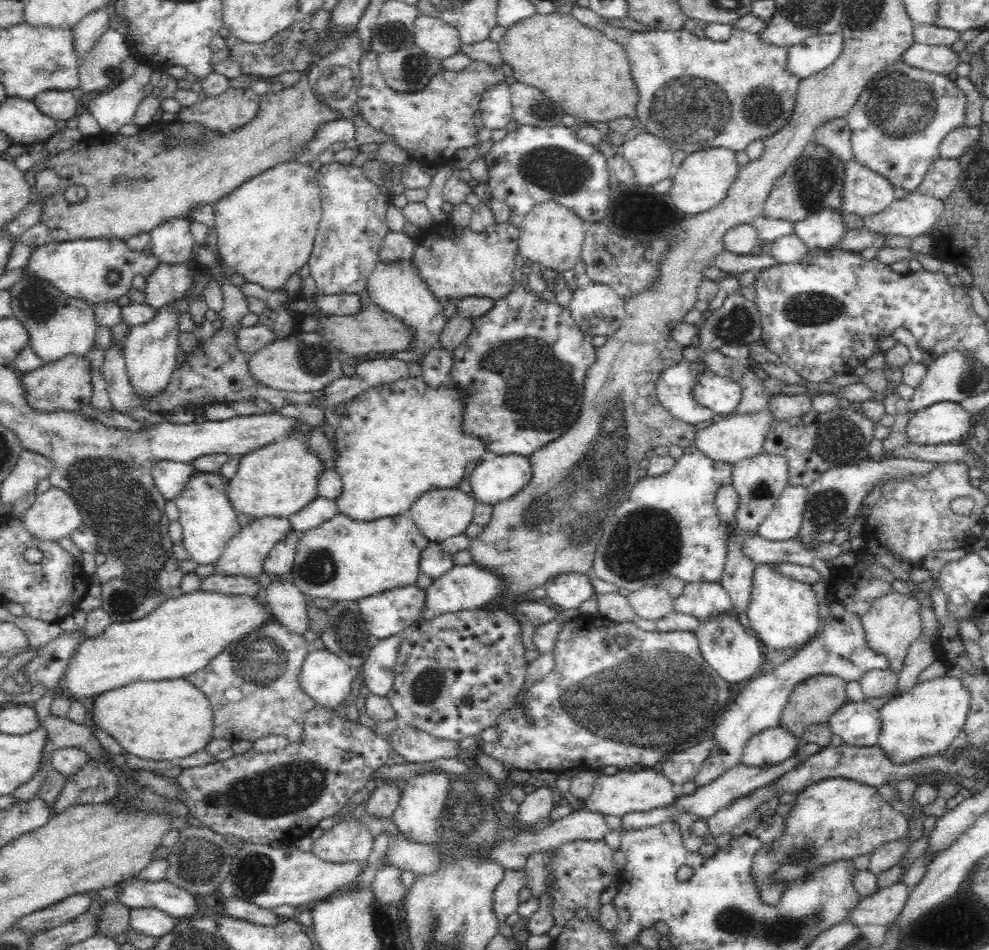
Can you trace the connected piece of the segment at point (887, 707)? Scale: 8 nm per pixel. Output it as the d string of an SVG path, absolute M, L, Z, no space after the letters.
M946 674L934 680L917 683L912 689L902 692L898 697L879 702L881 729L877 745L894 763L912 763L925 757L946 754L951 751L952 740L963 729L968 716L970 698L972 698L970 693L962 686L960 680Z

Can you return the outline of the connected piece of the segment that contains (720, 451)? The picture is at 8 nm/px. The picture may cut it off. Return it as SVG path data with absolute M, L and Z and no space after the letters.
M767 406L764 410L754 412L754 414L737 414L734 412L720 422L714 422L708 428L697 430L693 444L702 454L712 460L727 462L728 464L737 463L739 460L756 456L761 452L766 433L773 424L774 415Z

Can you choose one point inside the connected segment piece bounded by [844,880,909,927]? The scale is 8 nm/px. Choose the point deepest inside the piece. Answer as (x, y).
(881, 908)

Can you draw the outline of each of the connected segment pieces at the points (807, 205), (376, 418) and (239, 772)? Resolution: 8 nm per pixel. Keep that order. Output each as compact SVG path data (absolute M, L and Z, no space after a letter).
M812 140L806 146L805 152L773 185L764 203L763 216L788 220L796 224L822 208L840 211L844 174L846 174L846 166L842 165L824 146L815 144Z
M409 375L406 378L400 378L388 384L384 383L373 387L366 387L358 396L342 402L342 409L344 409L344 414L342 414L343 420L341 421L340 427L334 433L335 450L337 450L337 455L334 460L334 470L341 476L343 484L342 492L335 500L337 502L338 512L352 520L366 522L382 517L407 515L414 501L423 492L434 488L458 487L463 476L470 470L471 465L480 461L483 458L483 454L488 451L481 438L468 436L463 433L464 429L462 429L462 424L464 423L462 423L462 418L464 418L463 410L465 409L465 402L463 400L466 395L469 395L469 392L465 394L463 390L456 388L452 384L450 386L440 386L440 388L430 388L421 376L410 377Z
M314 707L305 714L302 739L290 742L286 749L276 753L250 750L222 762L184 768L174 779L180 789L180 802L203 826L218 834L233 834L245 840L245 844L270 845L274 840L291 843L307 836L318 826L318 821L340 812L348 800L366 786L370 776L390 760L389 750L386 739L362 723L352 723L345 711Z

